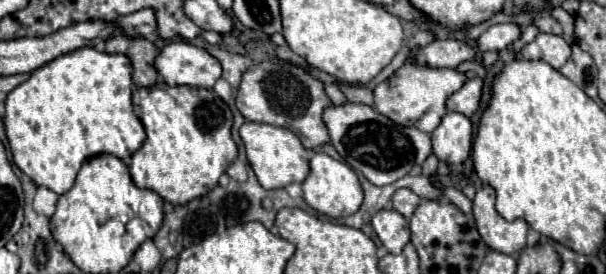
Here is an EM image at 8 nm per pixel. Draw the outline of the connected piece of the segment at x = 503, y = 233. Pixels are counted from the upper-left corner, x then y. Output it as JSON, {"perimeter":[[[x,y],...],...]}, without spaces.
{"perimeter":[[[492,186],[478,188],[476,198],[472,200],[476,228],[488,248],[502,252],[502,254],[516,256],[526,246],[528,224],[524,220],[514,220],[514,222],[504,220],[496,212],[494,200],[496,200],[496,194]]]}

